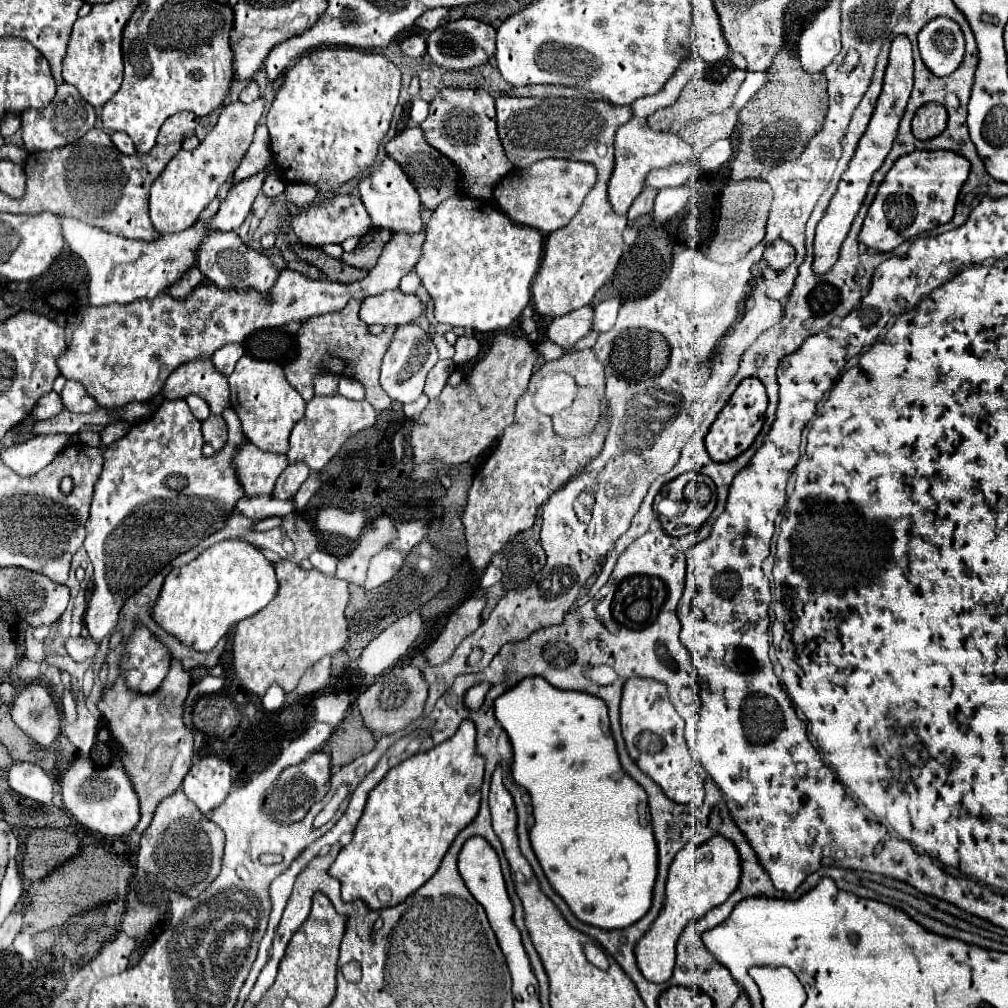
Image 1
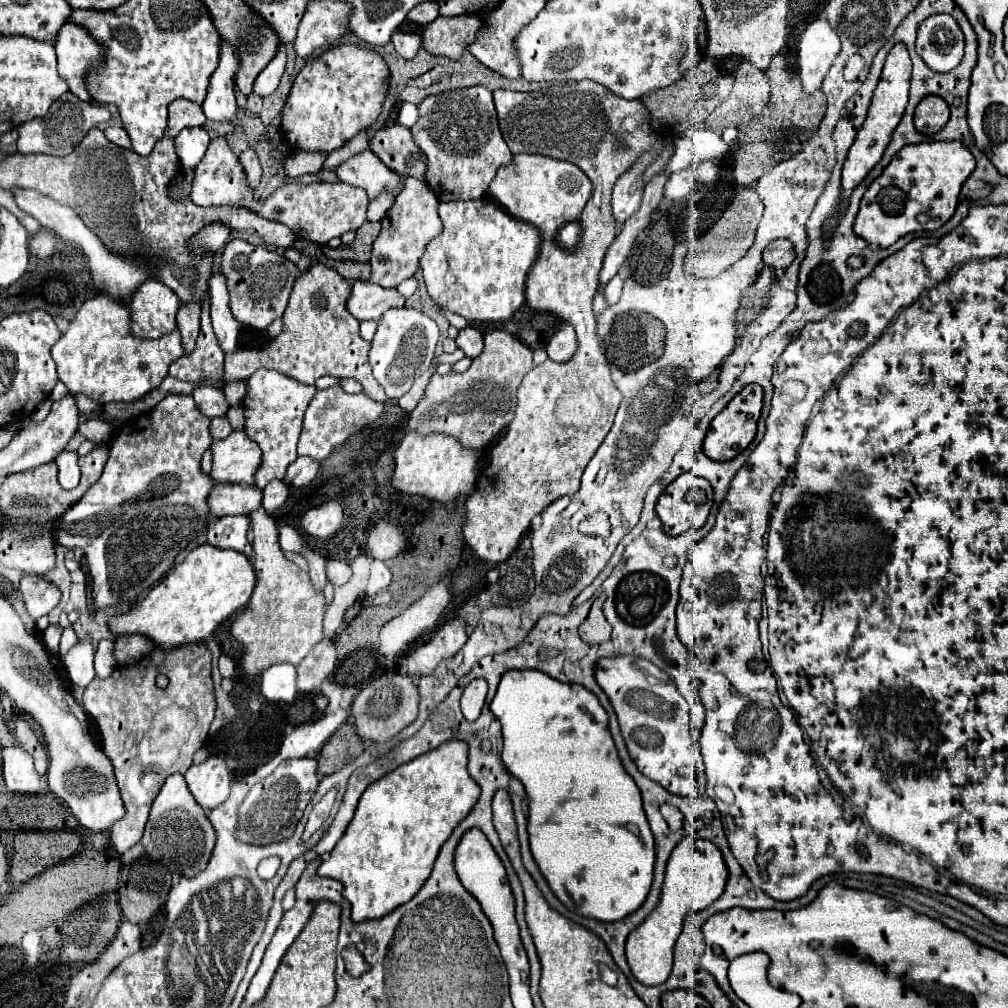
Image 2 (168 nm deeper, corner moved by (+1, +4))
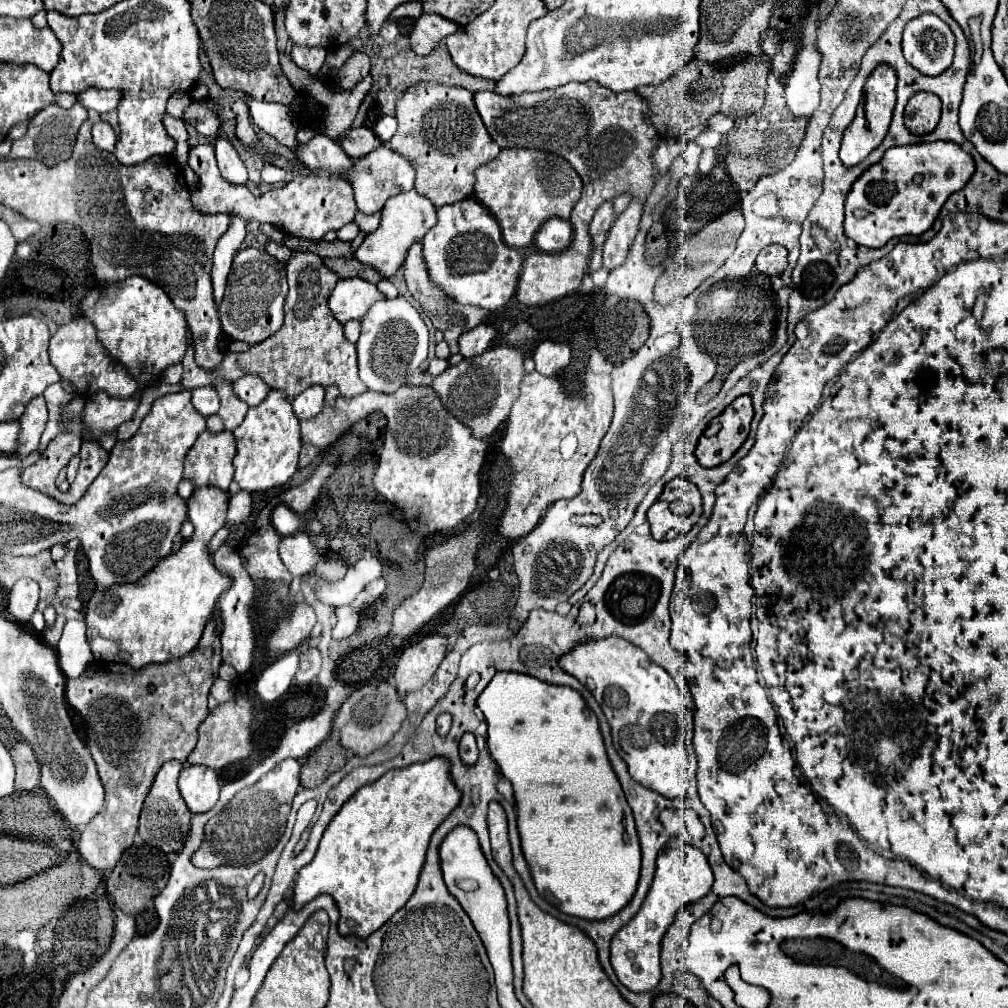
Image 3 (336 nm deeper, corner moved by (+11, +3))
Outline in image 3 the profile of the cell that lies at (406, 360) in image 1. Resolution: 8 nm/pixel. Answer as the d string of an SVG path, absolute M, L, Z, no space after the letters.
M402 296L374 304L374 308L370 308L370 312L360 322L362 322L362 334L356 342L360 380L372 392L394 394L402 384L410 380L414 370L426 360L428 326L414 310L414 306Z

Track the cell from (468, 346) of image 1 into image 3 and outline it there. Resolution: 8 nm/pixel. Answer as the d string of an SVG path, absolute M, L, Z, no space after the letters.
M480 324L468 332L464 332L460 338L458 338L458 348L460 348L460 354L464 358L474 358L474 356L480 356L492 342L492 338L496 336L496 330L492 326L486 326L486 324Z

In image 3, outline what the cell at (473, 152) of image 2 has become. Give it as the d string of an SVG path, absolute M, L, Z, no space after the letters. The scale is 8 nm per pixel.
M416 84L396 102L396 118L398 118L398 130L394 138L388 142L388 146L412 162L416 170L414 188L422 196L426 196L436 208L468 198L474 192L474 184L476 184L474 170L486 164L488 160L494 160L500 152L498 144L490 138L476 110L474 94L466 88L452 88L440 84Z

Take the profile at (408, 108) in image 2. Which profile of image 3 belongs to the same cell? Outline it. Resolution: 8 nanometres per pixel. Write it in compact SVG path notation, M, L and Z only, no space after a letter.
M382 116L382 118L378 120L378 124L374 126L374 132L376 132L376 136L378 136L382 142L390 142L390 138L392 138L394 132L396 132L396 128L398 128L398 122L396 122L394 116Z

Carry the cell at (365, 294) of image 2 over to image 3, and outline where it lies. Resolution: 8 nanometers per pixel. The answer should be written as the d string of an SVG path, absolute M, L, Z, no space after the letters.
M362 278L338 280L328 306L342 324L348 320L362 320L362 316L372 308L372 304L386 300L386 296L370 282Z

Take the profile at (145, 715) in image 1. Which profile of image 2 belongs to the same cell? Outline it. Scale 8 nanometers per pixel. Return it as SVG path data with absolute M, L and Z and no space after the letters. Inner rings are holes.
M206 643L184 645L170 653L162 653L156 649L136 663L116 667L116 671L108 679L96 677L84 689L82 703L84 703L84 709L88 711L88 715L92 715L100 727L102 749L114 765L116 783L118 783L118 789L120 789L120 795L124 801L126 815L124 815L124 819L116 821L110 829L112 849L118 855L124 855L128 849L132 849L140 841L144 825L148 821L150 805L152 805L154 797L158 795L164 779L172 773L186 773L188 767L192 765L194 753L204 745L204 741L208 737L208 729L210 729L210 723L212 723L214 711L216 711L214 683L212 683L212 653L206 647ZM158 673L164 673L170 679L166 689L156 687Z

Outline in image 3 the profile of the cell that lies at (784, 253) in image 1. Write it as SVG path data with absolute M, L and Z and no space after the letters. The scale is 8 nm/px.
M772 244L768 248L764 248L758 258L756 258L756 268L766 274L766 276L774 276L774 274L782 274L784 268L788 266L788 260L786 260L788 252L784 246L778 246L778 244Z

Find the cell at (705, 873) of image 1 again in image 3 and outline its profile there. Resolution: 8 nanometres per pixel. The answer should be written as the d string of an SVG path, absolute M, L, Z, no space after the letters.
M680 844L676 848L668 848L658 854L654 882L648 890L642 908L626 926L622 926L614 934L610 946L610 960L614 972L628 990L644 992L656 988L656 984L660 982L660 944L666 930L674 922L680 908L698 902L702 896L710 892L712 882L714 876L702 850L690 844Z

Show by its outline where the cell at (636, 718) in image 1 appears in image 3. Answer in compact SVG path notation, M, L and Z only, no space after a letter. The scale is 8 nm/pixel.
M618 636L580 644L578 648L574 648L574 652L566 654L560 664L568 674L586 684L586 688L602 706L604 716L608 718L608 724L612 728L614 748L628 764L630 776L666 798L682 798L688 788L688 740L692 738L692 716L688 716L688 722L682 722L682 718L678 720L678 706L686 706L686 700L680 696L670 674L664 668L652 664L652 660L648 660L648 656L640 648Z

